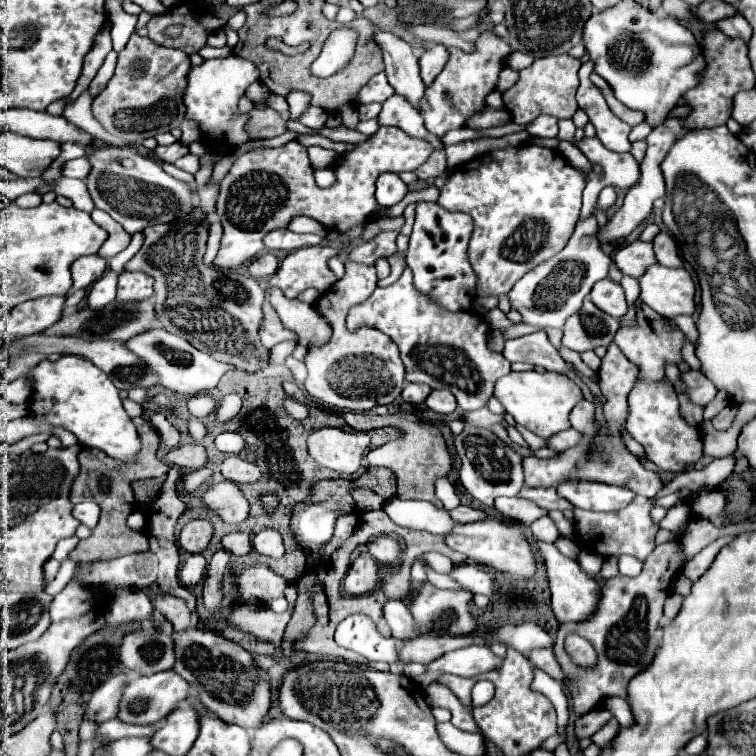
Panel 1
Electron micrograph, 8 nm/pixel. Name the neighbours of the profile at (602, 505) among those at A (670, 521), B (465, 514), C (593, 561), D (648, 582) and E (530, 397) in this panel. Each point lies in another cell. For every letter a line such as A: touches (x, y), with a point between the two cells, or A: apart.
A: apart
B: apart
C: apart
D: apart
E: apart

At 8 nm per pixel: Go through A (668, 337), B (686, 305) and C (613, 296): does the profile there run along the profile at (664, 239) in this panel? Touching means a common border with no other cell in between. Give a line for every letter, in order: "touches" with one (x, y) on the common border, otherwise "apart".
A: apart
B: touches (668, 266)
C: apart

